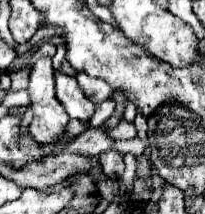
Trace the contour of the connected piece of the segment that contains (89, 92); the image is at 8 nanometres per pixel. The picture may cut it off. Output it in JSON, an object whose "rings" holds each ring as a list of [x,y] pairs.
{"rings":[[[79,72],[79,74],[77,74],[77,80],[79,80],[81,90],[85,92],[85,96],[87,96],[93,104],[99,104],[99,102],[107,100],[107,98],[113,94],[111,86],[109,86],[105,80],[101,80],[101,78],[91,78],[91,76],[87,76],[85,72]]]}

